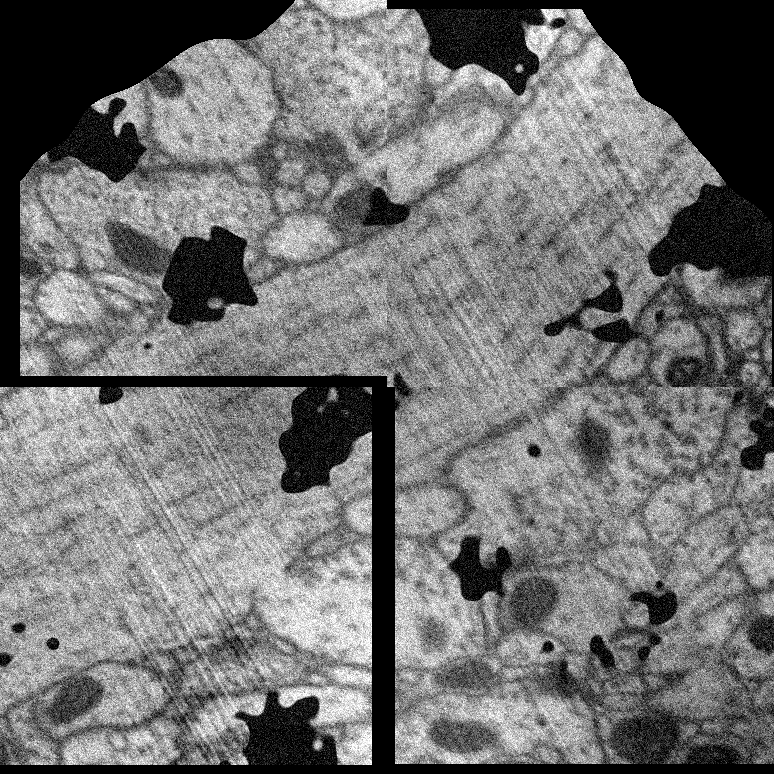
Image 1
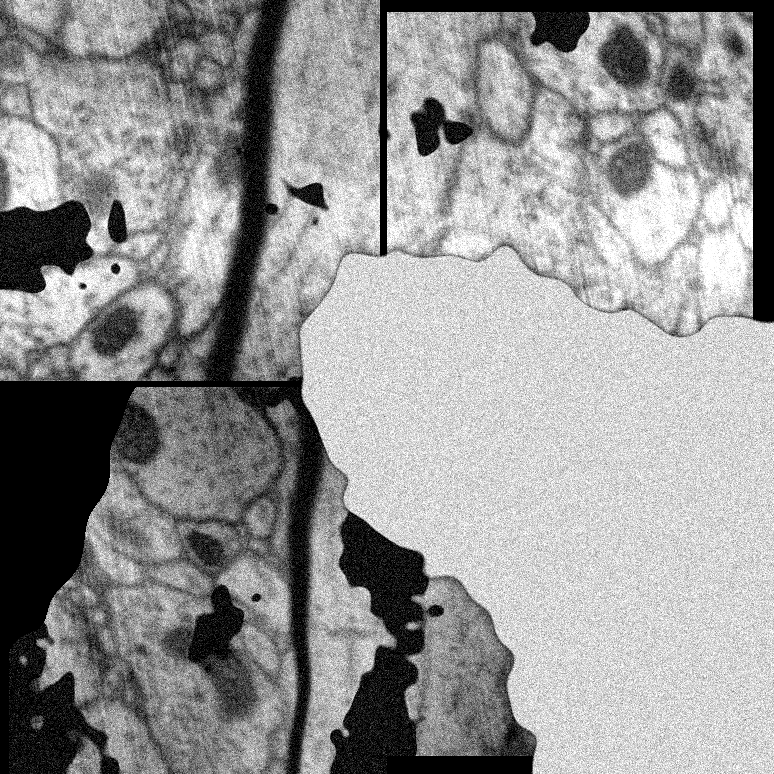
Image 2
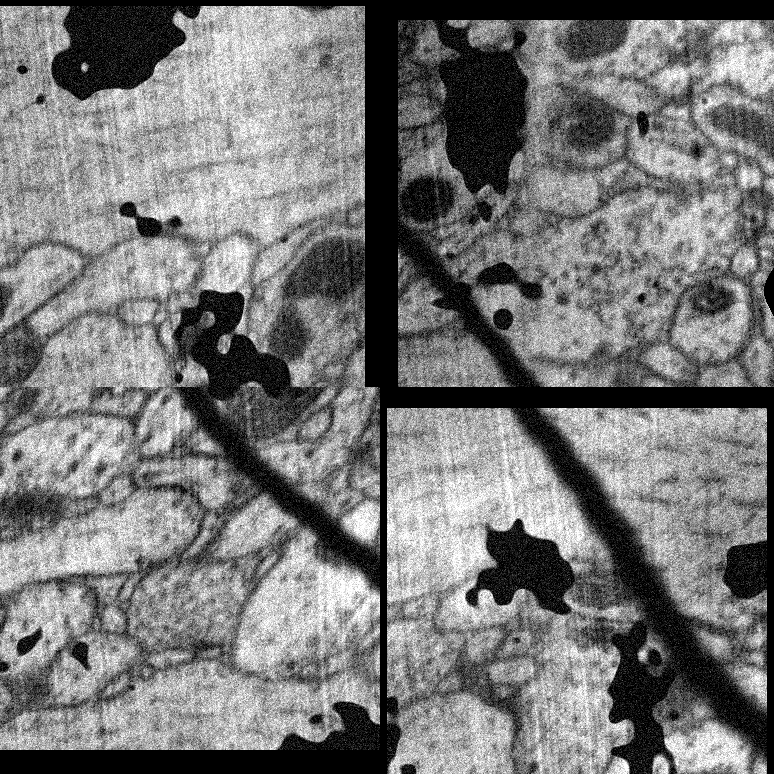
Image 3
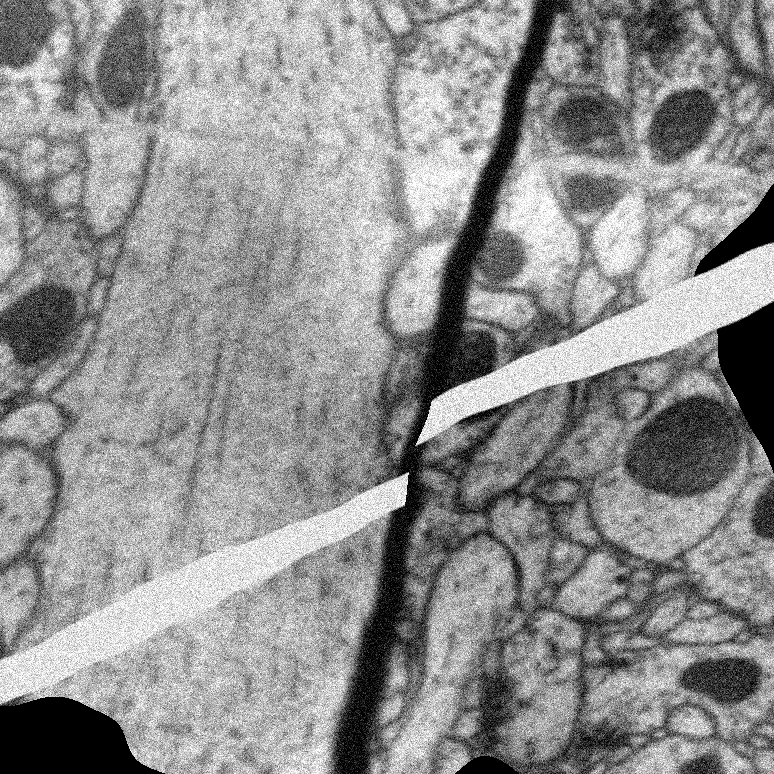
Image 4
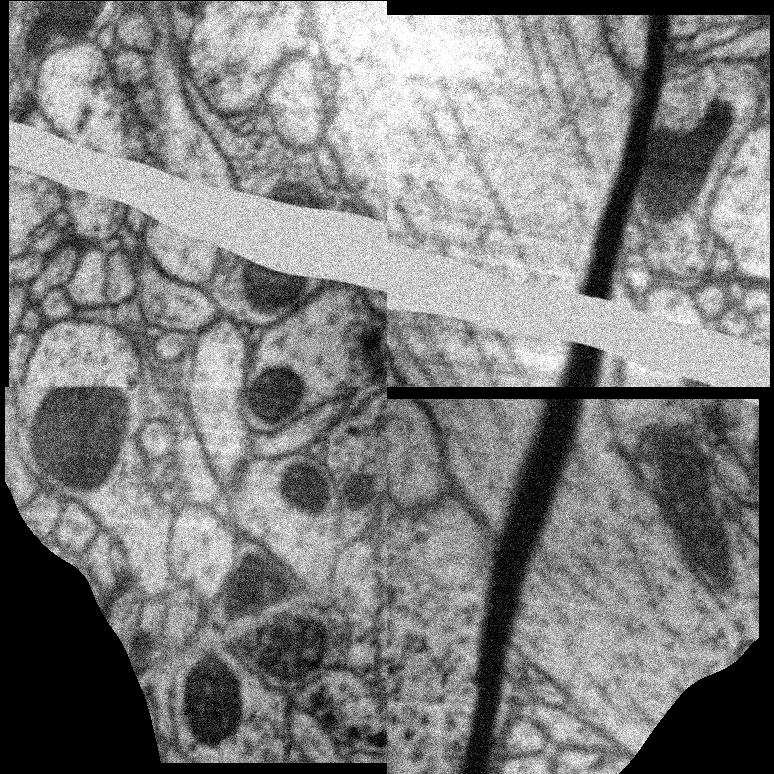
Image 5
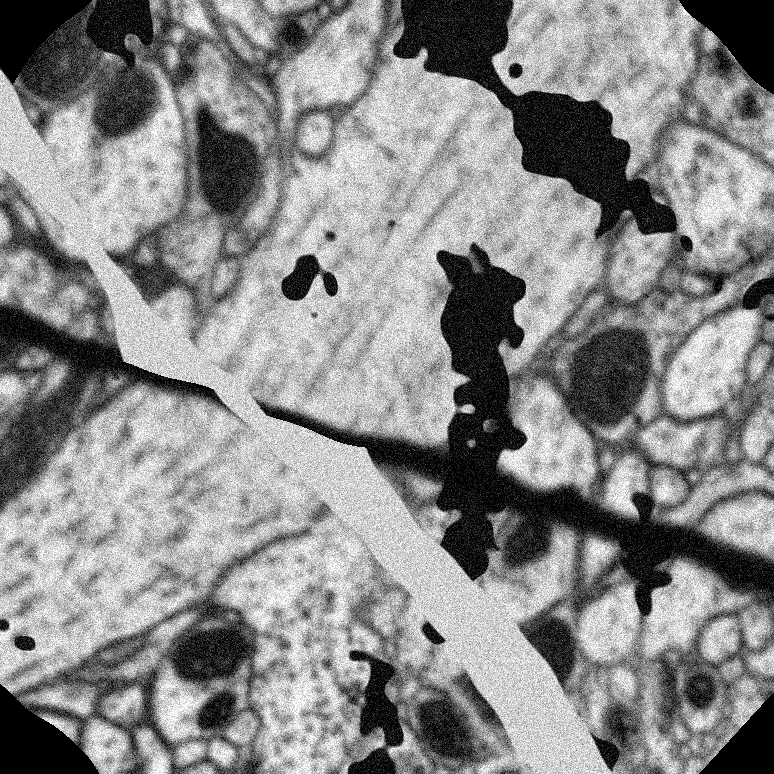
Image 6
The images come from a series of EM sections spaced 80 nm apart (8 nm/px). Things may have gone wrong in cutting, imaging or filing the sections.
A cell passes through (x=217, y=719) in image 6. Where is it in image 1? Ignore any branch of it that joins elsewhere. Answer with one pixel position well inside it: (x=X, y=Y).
(x=678, y=363)

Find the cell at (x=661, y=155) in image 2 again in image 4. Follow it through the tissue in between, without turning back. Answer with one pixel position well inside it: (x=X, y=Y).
(x=512, y=312)

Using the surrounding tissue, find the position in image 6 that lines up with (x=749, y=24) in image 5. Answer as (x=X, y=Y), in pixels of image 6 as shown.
(x=207, y=2)

